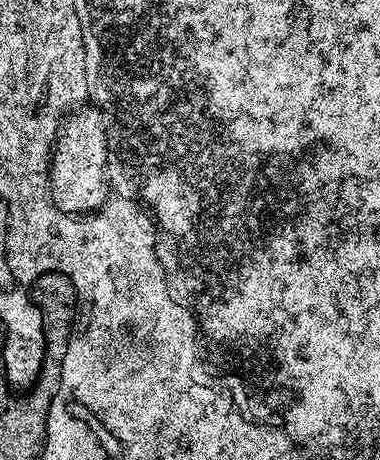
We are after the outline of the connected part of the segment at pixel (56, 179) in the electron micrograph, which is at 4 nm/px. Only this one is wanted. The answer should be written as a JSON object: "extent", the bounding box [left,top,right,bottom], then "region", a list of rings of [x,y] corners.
{"extent":[49,104,108,216],"region":[[[92,104],[68,113],[62,121],[49,170],[52,200],[60,212],[76,216],[91,214],[95,206],[95,190],[103,190],[108,186],[101,132],[105,126],[107,116],[100,114],[100,107]]]}

